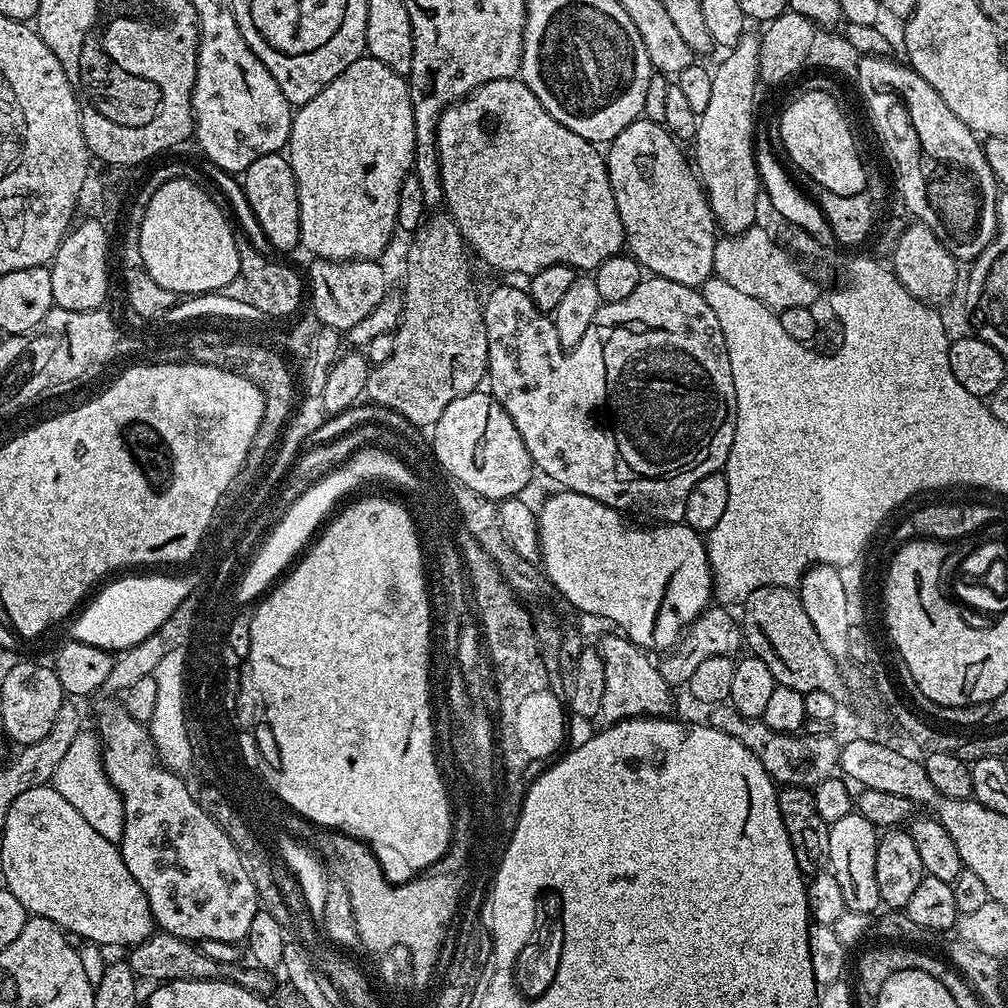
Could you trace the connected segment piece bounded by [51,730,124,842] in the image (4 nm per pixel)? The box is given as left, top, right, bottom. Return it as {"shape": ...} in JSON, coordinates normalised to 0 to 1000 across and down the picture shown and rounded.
{"shape":[[[80,724],[77,732],[73,732],[69,744],[65,744],[62,757],[52,769],[51,780],[56,782],[58,788],[62,788],[65,795],[93,819],[93,823],[101,827],[101,830],[112,835],[119,834],[123,822],[121,792],[107,774],[103,763],[101,739],[92,727],[90,730],[87,724]]]}

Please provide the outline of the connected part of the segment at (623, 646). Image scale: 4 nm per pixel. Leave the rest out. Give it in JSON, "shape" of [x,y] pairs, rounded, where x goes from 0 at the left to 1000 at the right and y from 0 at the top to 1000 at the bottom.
{"shape":[[[613,627],[603,629],[592,638],[591,644],[598,654],[601,670],[600,688],[597,688],[596,711],[602,717],[630,713],[633,710],[655,712],[662,709],[667,698],[666,680],[657,671],[654,662],[642,653],[638,644]]]}

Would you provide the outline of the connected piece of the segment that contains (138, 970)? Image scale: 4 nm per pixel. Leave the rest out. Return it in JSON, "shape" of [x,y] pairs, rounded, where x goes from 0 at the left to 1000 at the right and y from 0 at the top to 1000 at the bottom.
{"shape":[[[156,924],[140,937],[132,939],[126,946],[128,948],[125,948],[125,955],[131,959],[132,964],[140,973],[227,972],[229,976],[235,976],[255,986],[266,986],[266,983],[270,980],[270,972],[266,969],[269,967],[263,961],[253,958],[238,960],[237,955],[221,956],[220,954],[212,954],[212,950],[204,950],[204,946],[200,946],[198,939],[191,934],[170,929],[168,925]]]}

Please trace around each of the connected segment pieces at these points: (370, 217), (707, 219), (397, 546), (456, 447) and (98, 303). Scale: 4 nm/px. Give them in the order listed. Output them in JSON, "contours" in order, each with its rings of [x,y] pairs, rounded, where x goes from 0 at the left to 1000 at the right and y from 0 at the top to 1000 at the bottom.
{"contours":[[[[364,54],[357,56],[319,93],[312,93],[308,101],[297,104],[293,108],[290,117],[290,128],[288,137],[284,144],[284,154],[288,165],[292,169],[294,188],[296,188],[296,200],[298,201],[298,242],[309,253],[323,258],[373,258],[385,246],[389,238],[389,230],[394,229],[393,213],[395,212],[395,192],[399,181],[410,170],[413,161],[413,146],[411,145],[411,109],[407,105],[407,93],[405,92],[405,81],[402,76],[391,73],[387,65],[379,65],[375,58]]],[[[636,117],[621,125],[621,129],[617,129],[605,140],[601,147],[601,162],[605,185],[609,188],[609,200],[617,216],[622,249],[630,254],[636,267],[646,273],[690,286],[699,282],[702,275],[707,273],[712,223],[706,215],[706,206],[702,203],[701,193],[688,164],[674,146],[678,147],[671,136],[663,132],[658,122],[651,120],[650,123],[647,119]]],[[[384,491],[365,492],[362,496],[347,499],[342,499],[320,521],[312,539],[293,557],[289,566],[253,600],[244,663],[250,666],[250,679],[258,686],[255,687],[257,693],[266,697],[266,710],[270,710],[274,734],[278,734],[276,768],[280,773],[282,790],[286,790],[298,806],[309,808],[311,817],[319,821],[332,821],[360,833],[375,851],[381,870],[389,877],[402,877],[405,873],[411,873],[422,861],[438,852],[448,832],[450,803],[446,797],[446,786],[442,781],[438,759],[435,757],[431,715],[425,710],[423,696],[423,687],[427,683],[423,674],[423,645],[429,642],[431,620],[421,603],[417,555],[411,554],[411,544],[403,539],[403,521],[409,512],[401,512],[401,508],[397,508],[397,500],[389,504],[389,494]]],[[[480,387],[450,395],[450,399],[438,407],[438,415],[435,415],[427,429],[427,448],[432,453],[432,459],[440,468],[444,467],[443,471],[449,477],[461,480],[466,486],[493,498],[504,496],[507,492],[516,492],[519,484],[527,478],[528,468],[530,469],[528,455],[522,446],[522,438],[518,438],[518,431],[514,431],[514,423],[510,423],[506,411],[502,411],[497,401]]],[[[98,217],[83,218],[74,223],[58,244],[56,254],[50,263],[50,284],[52,285],[52,301],[55,305],[78,310],[90,310],[93,306],[103,306],[103,297],[107,294],[107,234],[108,227],[104,226]]]]}

